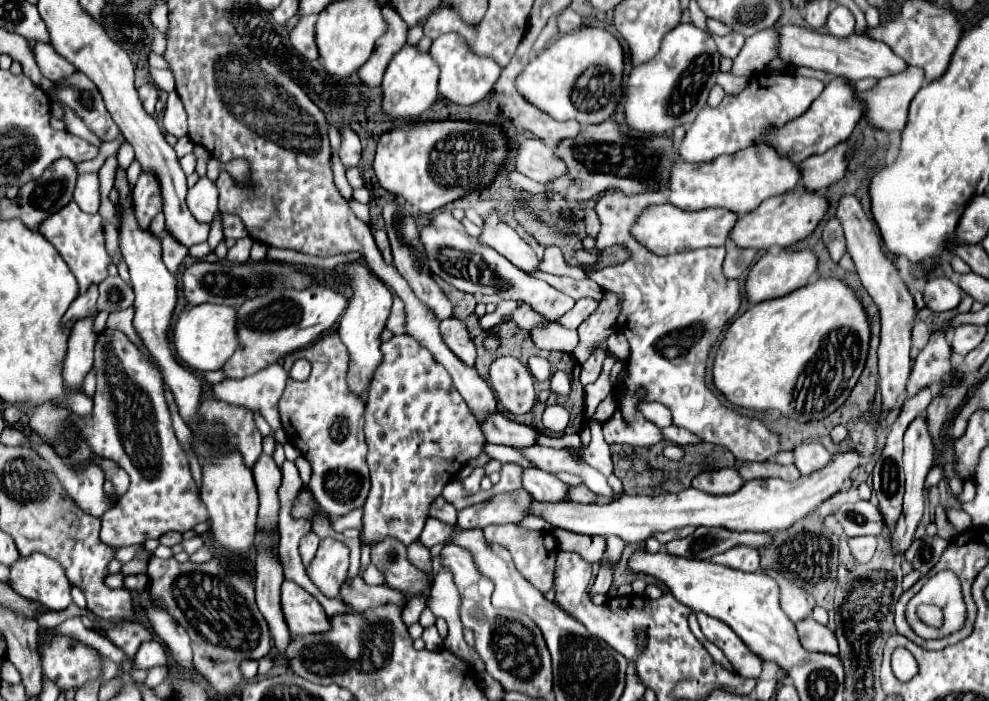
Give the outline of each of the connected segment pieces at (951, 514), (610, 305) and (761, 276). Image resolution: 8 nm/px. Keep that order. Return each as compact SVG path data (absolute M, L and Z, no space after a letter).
M947 509L947 519L953 523L958 534L972 526L971 517L962 509Z
M607 291L597 311L587 321L583 321L577 329L579 345L572 355L580 364L589 358L597 343L605 341L617 329L619 315L621 315L621 301L615 293Z
M779 249L773 253L765 253L749 271L747 275L747 285L745 285L745 295L751 303L759 303L765 299L775 299L779 295L787 295L799 287L805 287L807 283L813 281L817 273L817 255L809 249L801 251L791 251L791 249Z

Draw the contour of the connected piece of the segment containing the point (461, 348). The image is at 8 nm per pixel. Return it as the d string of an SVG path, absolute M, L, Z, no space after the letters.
M449 317L441 321L441 337L445 341L445 345L467 365L473 367L475 363L475 345L469 339L469 331L463 325L463 321L459 321L457 317Z

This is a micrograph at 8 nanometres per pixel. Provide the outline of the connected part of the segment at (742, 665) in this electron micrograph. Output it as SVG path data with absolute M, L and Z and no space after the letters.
M697 615L703 635L715 643L725 657L731 661L735 671L745 679L759 679L761 677L761 661L743 645L743 641L731 631L731 627L715 617Z

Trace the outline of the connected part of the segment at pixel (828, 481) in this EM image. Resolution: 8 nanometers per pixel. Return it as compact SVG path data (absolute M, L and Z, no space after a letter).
M855 449L841 451L831 455L831 461L811 475L801 475L797 481L783 481L783 479L761 479L761 481L747 481L743 489L733 495L707 495L697 489L685 489L677 495L657 495L657 497L643 497L643 495L623 495L607 505L601 503L575 503L575 501L557 501L557 503L541 503L531 501L529 515L545 519L551 527L567 529L573 533L583 535L617 535L627 543L643 543L655 531L669 531L681 529L685 525L693 527L725 527L735 531L765 531L775 533L781 529L791 527L807 513L817 509L819 503L831 499L843 489L843 483L851 479L853 471L859 467L861 453Z

